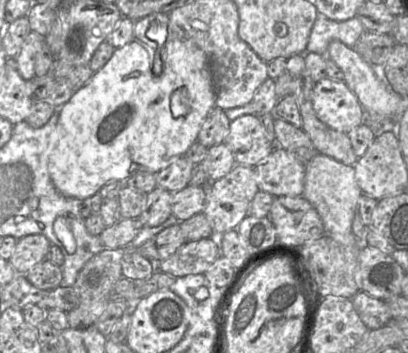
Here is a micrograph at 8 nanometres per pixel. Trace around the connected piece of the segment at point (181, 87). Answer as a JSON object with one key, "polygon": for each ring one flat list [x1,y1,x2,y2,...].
{"polygon":[[169,37,163,47,160,48,163,71,159,75,153,75,152,67,155,59,155,51,147,43,135,38,128,44,115,49,109,61,101,69,94,72,90,80,83,87,76,90,68,102,57,109,59,118,54,131,49,137,47,161,51,181,62,195,84,200,98,193,102,186,111,180,126,181,137,172,157,173,172,161,184,156,191,145,198,141,198,135,206,117,216,107,214,84,208,57,195,45,186,43,177,37]]}

